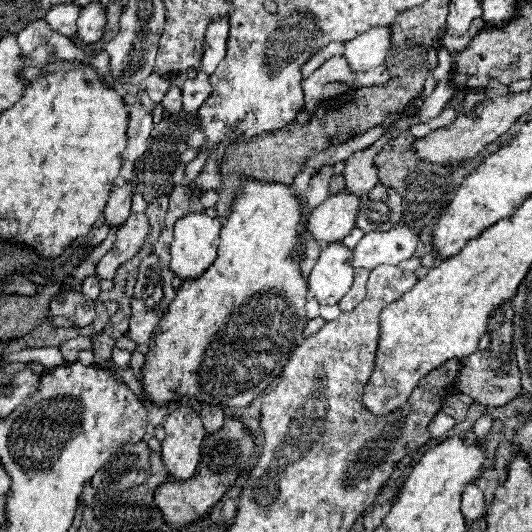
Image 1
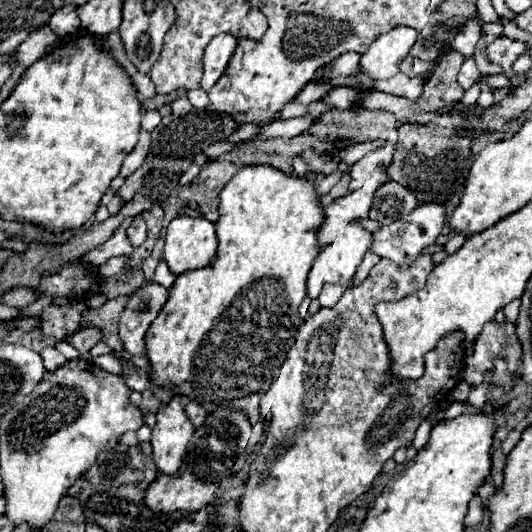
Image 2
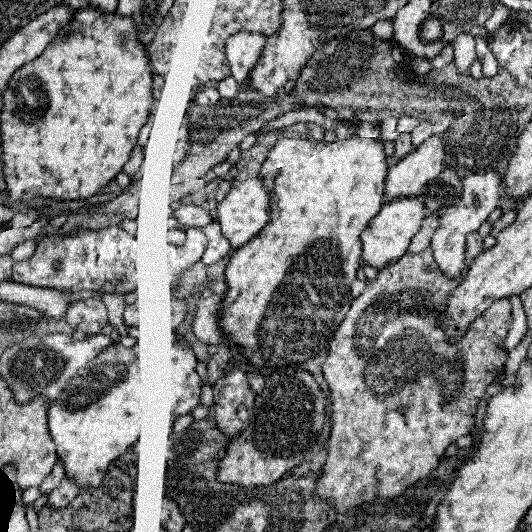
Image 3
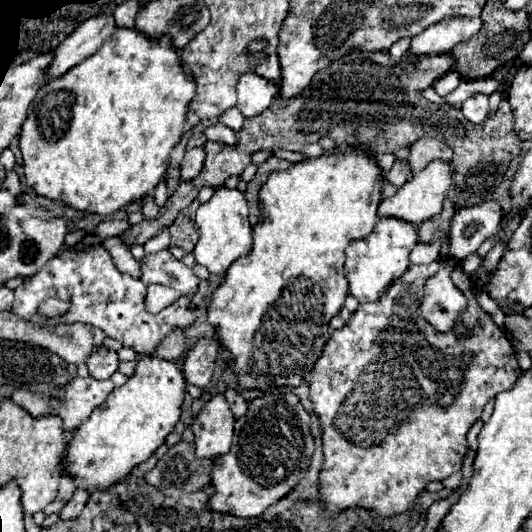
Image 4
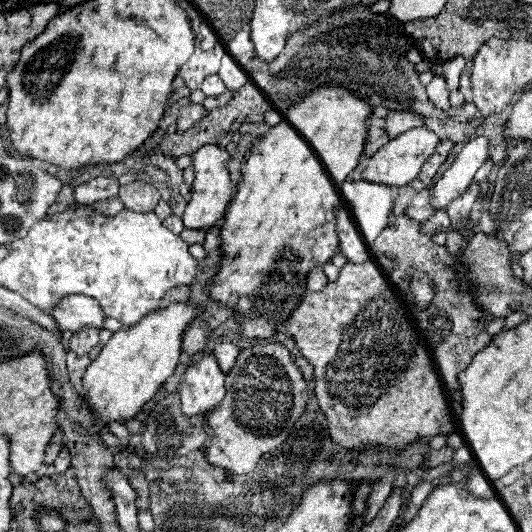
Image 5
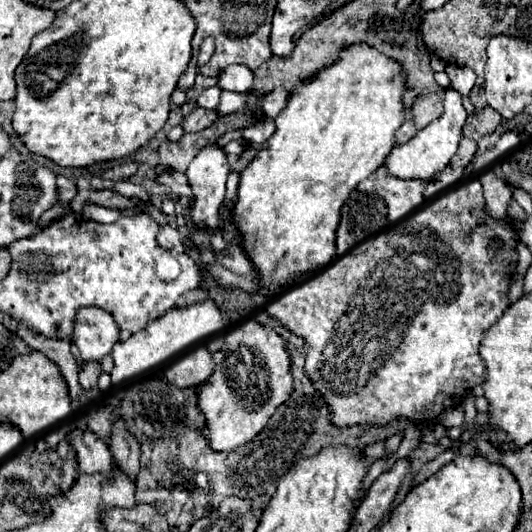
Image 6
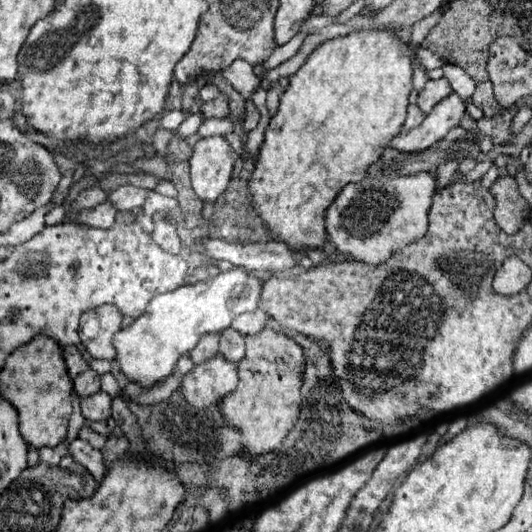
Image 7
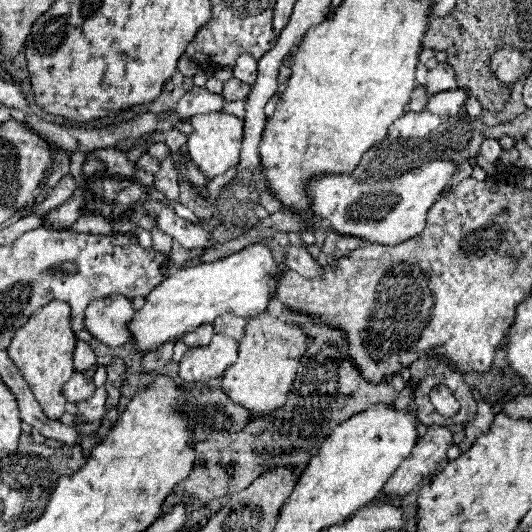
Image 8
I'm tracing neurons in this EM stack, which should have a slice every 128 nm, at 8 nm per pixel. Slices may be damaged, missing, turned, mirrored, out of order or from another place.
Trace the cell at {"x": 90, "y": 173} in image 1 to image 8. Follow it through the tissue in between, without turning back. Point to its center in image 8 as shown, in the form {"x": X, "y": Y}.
{"x": 112, "y": 39}

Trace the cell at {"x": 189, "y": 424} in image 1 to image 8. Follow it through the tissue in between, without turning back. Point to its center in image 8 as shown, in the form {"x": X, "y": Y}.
{"x": 197, "y": 365}

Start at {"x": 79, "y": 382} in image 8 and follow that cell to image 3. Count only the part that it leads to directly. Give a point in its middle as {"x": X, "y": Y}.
{"x": 89, "y": 316}

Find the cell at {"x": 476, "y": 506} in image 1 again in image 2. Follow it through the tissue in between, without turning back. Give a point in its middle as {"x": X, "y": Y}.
{"x": 473, "y": 518}

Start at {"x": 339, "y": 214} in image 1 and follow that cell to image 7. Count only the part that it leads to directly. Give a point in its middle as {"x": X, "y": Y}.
{"x": 448, "y": 113}

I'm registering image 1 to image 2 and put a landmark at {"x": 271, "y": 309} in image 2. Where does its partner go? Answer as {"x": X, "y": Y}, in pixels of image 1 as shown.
{"x": 281, "y": 298}

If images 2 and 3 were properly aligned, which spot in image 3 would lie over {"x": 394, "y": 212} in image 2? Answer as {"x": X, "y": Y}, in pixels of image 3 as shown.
{"x": 434, "y": 202}

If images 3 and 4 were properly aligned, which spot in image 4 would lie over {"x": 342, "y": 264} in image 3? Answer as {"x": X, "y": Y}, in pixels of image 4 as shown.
{"x": 324, "y": 304}

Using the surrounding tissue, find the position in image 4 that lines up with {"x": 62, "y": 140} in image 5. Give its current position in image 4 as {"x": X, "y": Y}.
{"x": 81, "y": 170}

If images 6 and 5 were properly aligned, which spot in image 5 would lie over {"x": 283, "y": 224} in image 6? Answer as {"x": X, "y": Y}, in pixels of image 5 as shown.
{"x": 289, "y": 209}

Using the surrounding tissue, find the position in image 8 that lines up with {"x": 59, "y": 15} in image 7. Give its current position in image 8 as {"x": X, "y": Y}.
{"x": 58, "y": 13}

